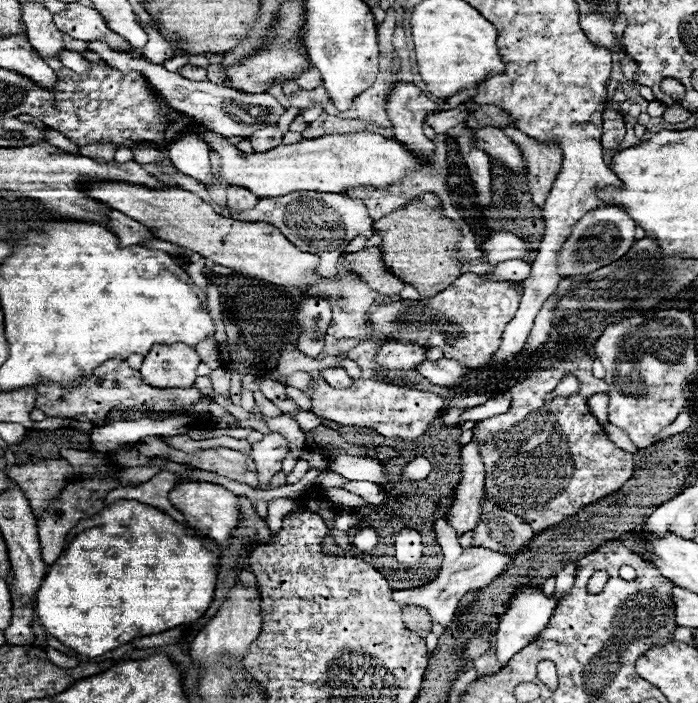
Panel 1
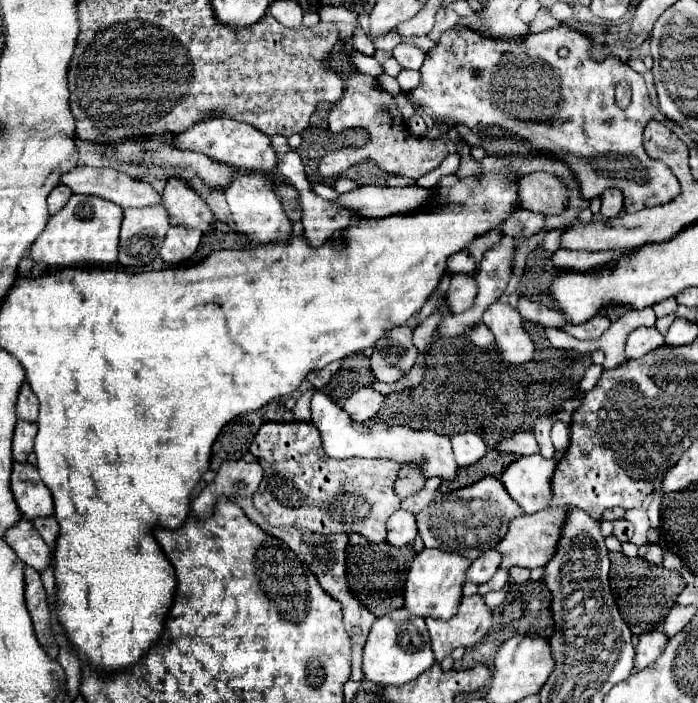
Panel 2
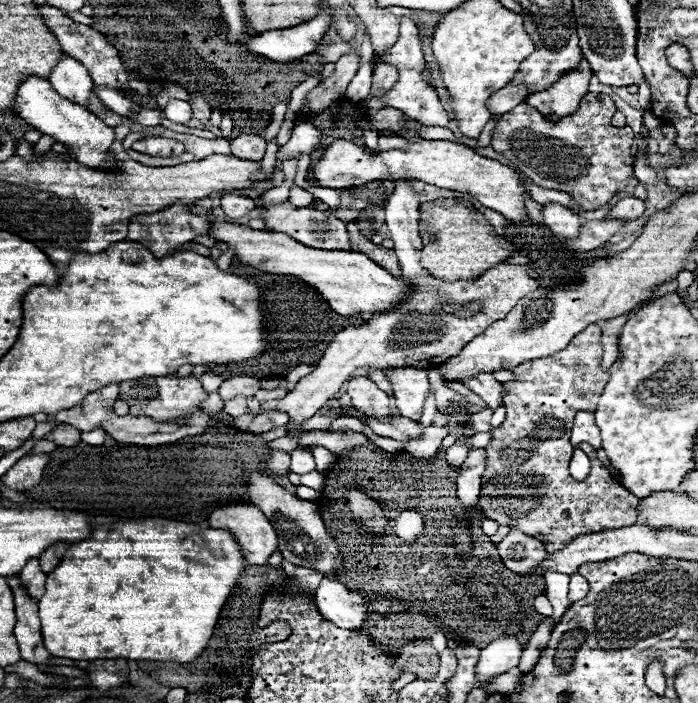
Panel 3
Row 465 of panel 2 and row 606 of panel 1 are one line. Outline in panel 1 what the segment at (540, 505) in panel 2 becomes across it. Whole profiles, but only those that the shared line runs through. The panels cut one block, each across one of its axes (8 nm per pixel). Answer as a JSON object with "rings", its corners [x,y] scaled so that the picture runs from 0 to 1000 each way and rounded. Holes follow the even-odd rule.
{"rings":[[[748,836],[736,851],[734,851],[734,859],[728,865],[728,871],[722,873],[722,879],[716,882],[716,890],[711,896],[711,936],[719,947],[725,947],[731,942],[731,936],[745,927],[751,919],[762,916],[771,902],[782,893],[791,871],[797,865],[797,853],[794,848],[791,851],[782,851],[777,845],[777,836]]]}

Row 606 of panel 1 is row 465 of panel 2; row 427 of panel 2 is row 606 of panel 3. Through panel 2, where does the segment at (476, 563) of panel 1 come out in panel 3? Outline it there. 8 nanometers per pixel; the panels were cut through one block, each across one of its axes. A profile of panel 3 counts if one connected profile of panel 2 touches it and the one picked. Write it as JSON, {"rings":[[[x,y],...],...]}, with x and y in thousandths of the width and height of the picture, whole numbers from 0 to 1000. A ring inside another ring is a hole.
{"rings":[[[464,822],[450,845],[450,856],[456,871],[464,876],[464,882],[473,882],[484,893],[493,896],[510,896],[521,888],[530,871],[542,873],[562,873],[562,871],[579,871],[585,862],[576,856],[544,856],[536,853],[536,862],[524,856],[521,842],[504,842],[490,828],[479,828]]]}

